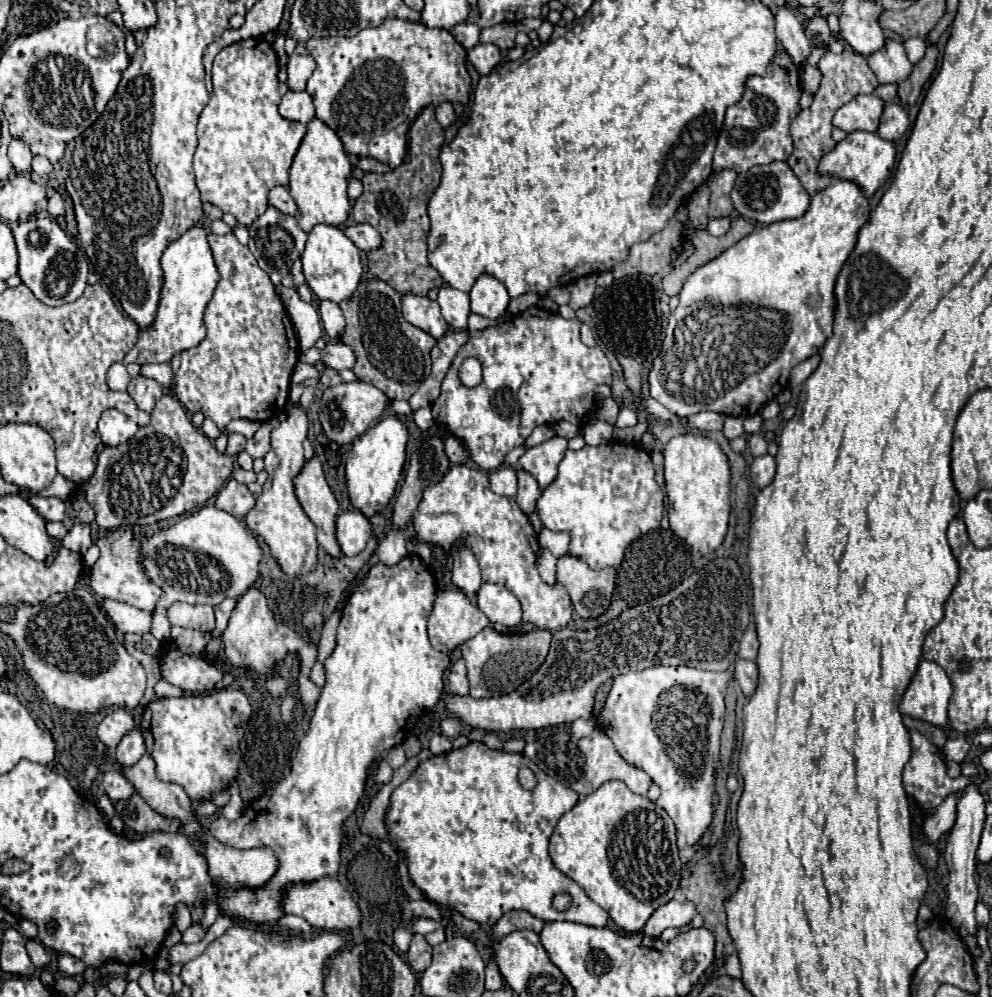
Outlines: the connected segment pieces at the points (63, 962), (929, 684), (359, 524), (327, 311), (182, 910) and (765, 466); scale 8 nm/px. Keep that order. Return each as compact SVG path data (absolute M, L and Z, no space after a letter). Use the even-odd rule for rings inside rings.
M61 954L59 956L59 970L67 976L77 976L77 974L83 974L85 972L85 964L73 956L67 956L67 954Z
M921 660L909 688L903 694L899 710L901 714L939 726L949 734L951 726L947 718L947 704L951 694L953 688L945 670L935 662Z
M349 510L337 518L337 542L345 556L359 554L371 538L371 524L359 510Z
M323 300L319 304L319 316L321 316L321 322L323 322L323 328L325 328L325 334L333 340L339 340L343 328L345 328L345 320L343 320L343 312L341 308L331 302L331 300Z
M177 904L175 908L175 926L179 928L179 932L185 932L191 926L191 912L187 904Z
M765 454L753 460L751 478L759 488L765 488L767 484L771 484L773 476L775 476L775 458L771 454Z

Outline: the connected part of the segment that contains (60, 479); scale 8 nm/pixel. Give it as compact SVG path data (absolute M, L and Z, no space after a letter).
M57 474L53 484L47 486L43 492L39 492L39 496L57 496L57 498L67 498L69 492L75 490L75 484L71 484L71 480L67 480L65 476Z

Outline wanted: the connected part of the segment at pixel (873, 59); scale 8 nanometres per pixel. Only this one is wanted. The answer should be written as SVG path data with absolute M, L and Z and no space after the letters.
M889 40L881 50L873 52L867 56L869 68L875 72L879 84L889 84L889 82L903 82L911 74L913 64L907 60L905 48L897 40Z

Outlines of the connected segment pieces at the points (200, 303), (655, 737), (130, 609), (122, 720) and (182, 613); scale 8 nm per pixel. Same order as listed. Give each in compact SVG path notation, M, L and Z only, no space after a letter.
M197 224L189 228L179 240L171 242L161 258L165 284L161 290L159 312L155 318L155 326L147 332L139 332L139 340L131 352L123 358L123 364L157 364L169 362L173 354L197 346L205 338L205 324L203 312L213 296L213 290L219 282L219 272L215 268L215 260L211 256L211 248L207 242L207 230Z
M651 666L639 672L617 676L605 698L605 706L597 718L607 736L615 742L619 754L633 766L643 768L661 788L657 804L673 818L677 828L679 848L689 848L699 842L713 820L715 794L715 764L719 760L719 736L725 718L725 690L733 674L705 672L689 666Z
M103 600L101 602L103 610L107 612L109 620L115 624L119 632L135 632L135 634L145 634L151 630L151 612L143 612L135 606L129 606L125 602L115 602L115 600Z
M119 708L119 710L107 712L101 718L101 722L97 726L97 738L107 750L113 750L121 742L123 734L127 734L131 728L135 728L131 714L125 712L123 708Z
M175 602L169 608L169 622L171 626L183 626L183 628L195 628L201 632L213 632L215 630L215 616L213 606L191 606L185 602Z

